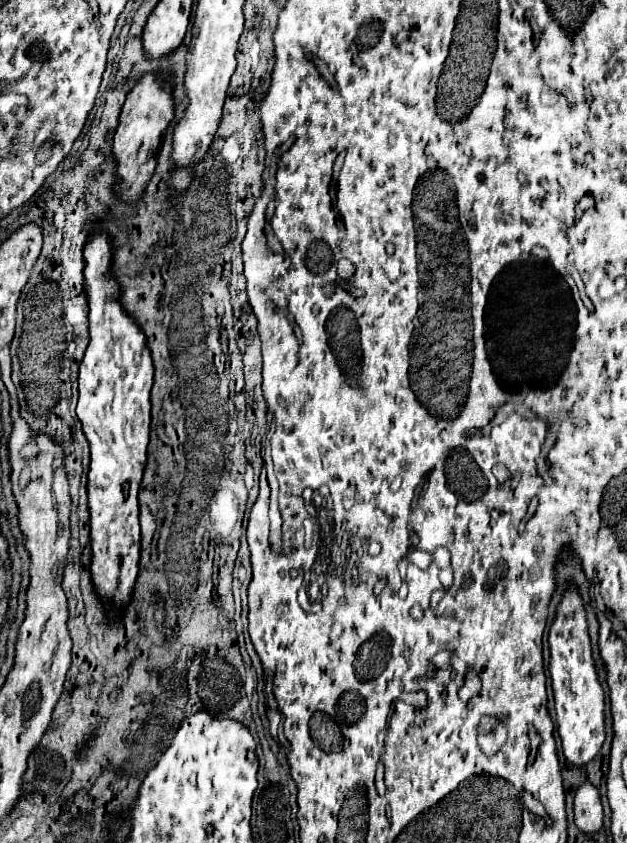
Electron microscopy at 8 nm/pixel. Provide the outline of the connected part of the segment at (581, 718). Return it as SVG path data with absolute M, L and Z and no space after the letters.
M568 589L558 605L556 619L550 629L550 677L556 699L558 733L562 739L562 749L572 765L586 765L594 759L604 743L604 691L598 683L594 669L592 647L588 637L586 611L576 589Z

